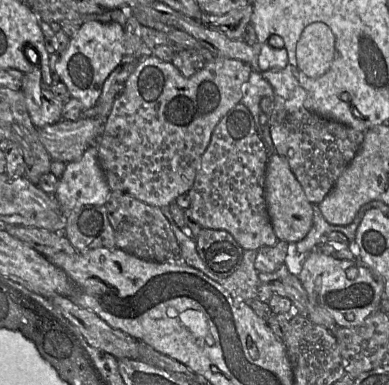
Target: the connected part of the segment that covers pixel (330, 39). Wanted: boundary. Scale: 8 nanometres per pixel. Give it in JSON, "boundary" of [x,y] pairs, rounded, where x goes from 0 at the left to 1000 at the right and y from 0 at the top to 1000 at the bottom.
{"boundary":[[[825,55],[792,62],[761,119],[769,179],[797,203],[820,203],[846,182],[859,143],[861,94],[851,73]]]}

